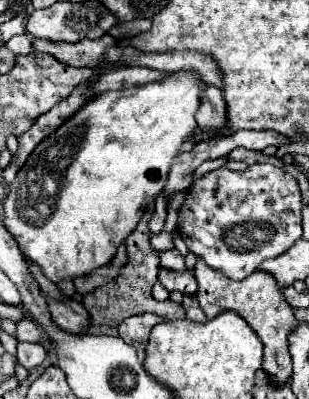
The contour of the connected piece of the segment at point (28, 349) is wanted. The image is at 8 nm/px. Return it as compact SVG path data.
M20 342L18 344L18 354L16 354L16 358L18 358L18 362L26 368L26 370L34 370L34 368L38 368L44 360L46 360L46 350L44 350L44 346L42 344L24 344L24 342Z

